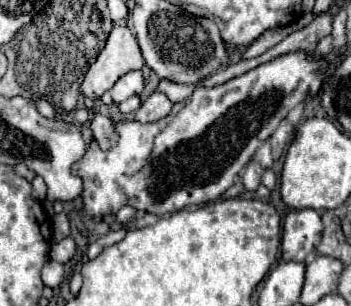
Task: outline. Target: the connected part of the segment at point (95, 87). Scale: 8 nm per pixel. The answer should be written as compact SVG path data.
M115 25L97 61L89 67L81 85L81 93L85 97L99 99L105 91L115 85L119 77L129 71L139 71L143 69L143 65L145 59L131 29L127 25Z

